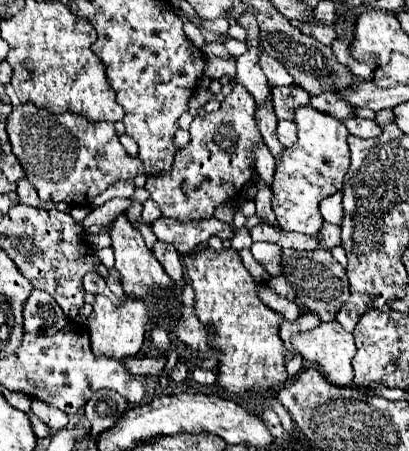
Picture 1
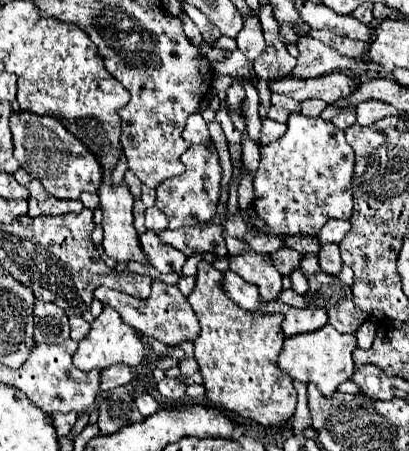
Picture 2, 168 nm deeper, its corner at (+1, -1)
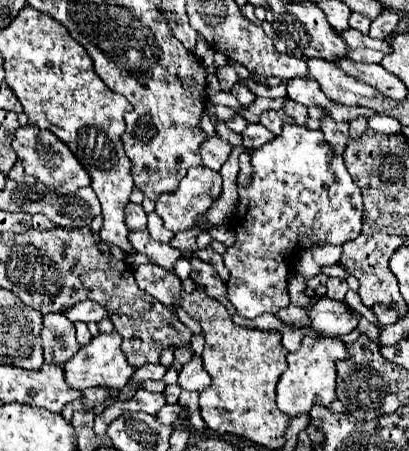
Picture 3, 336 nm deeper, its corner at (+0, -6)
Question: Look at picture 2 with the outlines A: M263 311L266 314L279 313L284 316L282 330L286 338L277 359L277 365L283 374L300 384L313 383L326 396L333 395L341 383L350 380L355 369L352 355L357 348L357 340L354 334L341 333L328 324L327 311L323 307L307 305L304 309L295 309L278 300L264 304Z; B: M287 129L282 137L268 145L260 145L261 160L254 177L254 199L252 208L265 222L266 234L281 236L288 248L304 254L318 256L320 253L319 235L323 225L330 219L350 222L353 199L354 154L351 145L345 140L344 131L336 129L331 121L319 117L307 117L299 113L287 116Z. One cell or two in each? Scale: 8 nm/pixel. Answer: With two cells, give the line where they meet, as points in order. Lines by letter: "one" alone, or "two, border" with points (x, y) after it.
A: two, border (327, 324), (310, 332), (292, 334), (286, 338)
B: two, border (315, 236), (310, 234), (291, 234), (281, 237)

